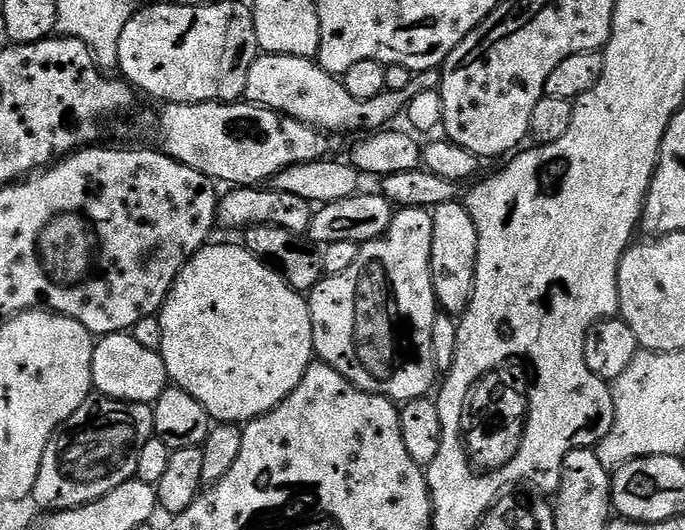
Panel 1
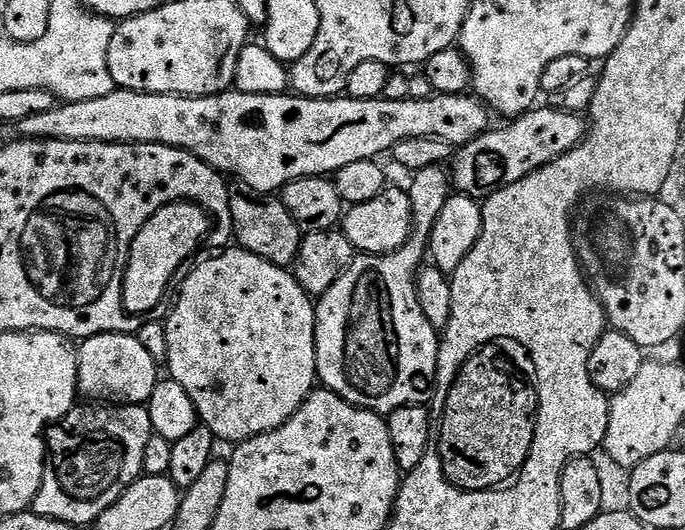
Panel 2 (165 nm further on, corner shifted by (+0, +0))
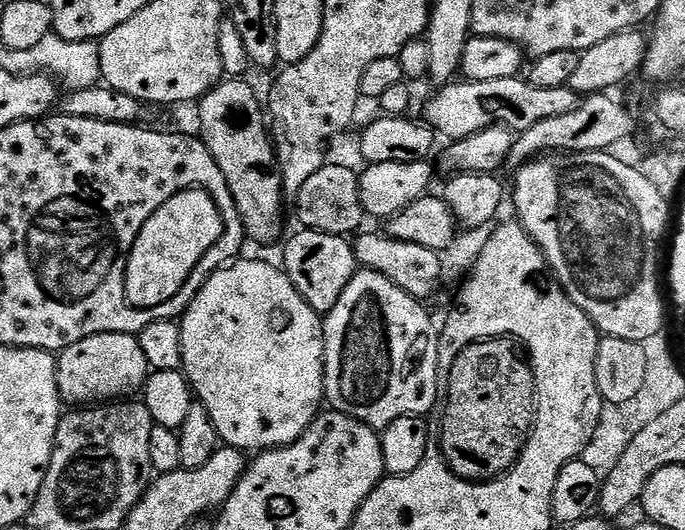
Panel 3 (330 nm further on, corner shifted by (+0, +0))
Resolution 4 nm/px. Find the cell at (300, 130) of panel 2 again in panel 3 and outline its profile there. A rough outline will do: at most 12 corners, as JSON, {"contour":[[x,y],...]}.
{"contour":[[526,78],[449,82],[423,119],[461,140],[530,130],[581,97]]}

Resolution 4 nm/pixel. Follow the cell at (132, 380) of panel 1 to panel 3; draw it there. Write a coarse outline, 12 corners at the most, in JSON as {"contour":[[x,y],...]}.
{"contour":[[94,334],[59,353],[68,406],[139,393],[150,375],[133,334]]}

